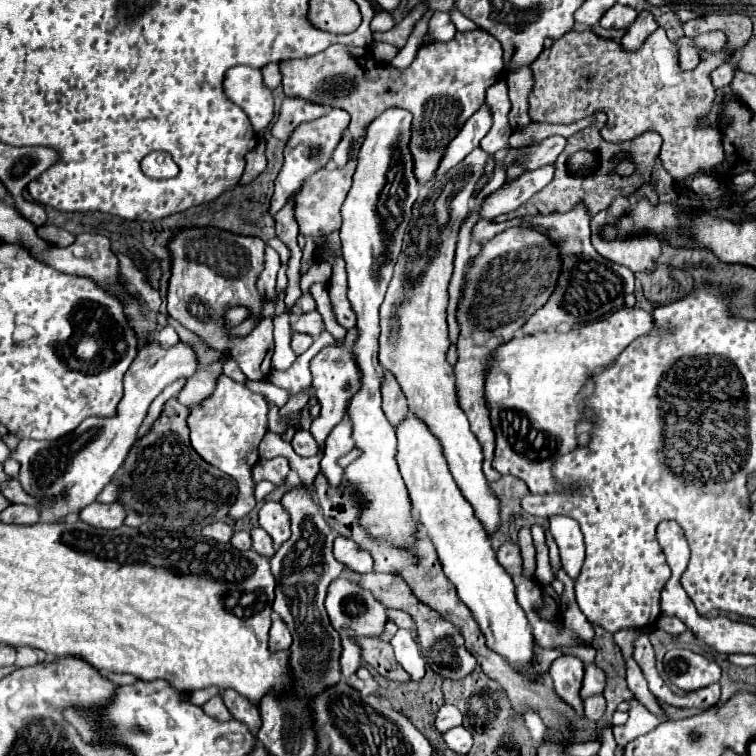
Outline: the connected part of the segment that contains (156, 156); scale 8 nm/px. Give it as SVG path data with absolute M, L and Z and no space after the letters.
M156 151L142 159L142 171L152 179L170 179L178 175L178 165L168 153Z

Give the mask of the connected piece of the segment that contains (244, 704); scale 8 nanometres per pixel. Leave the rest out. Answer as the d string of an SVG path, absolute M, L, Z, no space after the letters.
M226 691L222 695L222 699L224 699L224 705L228 707L232 719L244 723L250 729L250 733L256 735L260 729L260 723L262 723L258 709L254 709L246 699L240 699L240 695L236 695L236 691Z

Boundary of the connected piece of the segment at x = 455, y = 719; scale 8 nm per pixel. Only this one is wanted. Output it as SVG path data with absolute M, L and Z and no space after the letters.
M442 705L442 707L438 709L438 713L436 713L434 725L436 725L436 731L444 733L444 731L448 731L448 729L452 729L452 727L462 725L462 715L460 715L460 711L458 711L456 707Z

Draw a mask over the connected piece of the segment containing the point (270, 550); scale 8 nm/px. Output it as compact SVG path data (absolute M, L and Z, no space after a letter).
M260 527L258 529L252 529L250 531L252 535L252 549L264 557L272 557L274 555L274 547L272 547L272 539L266 531L262 531Z

